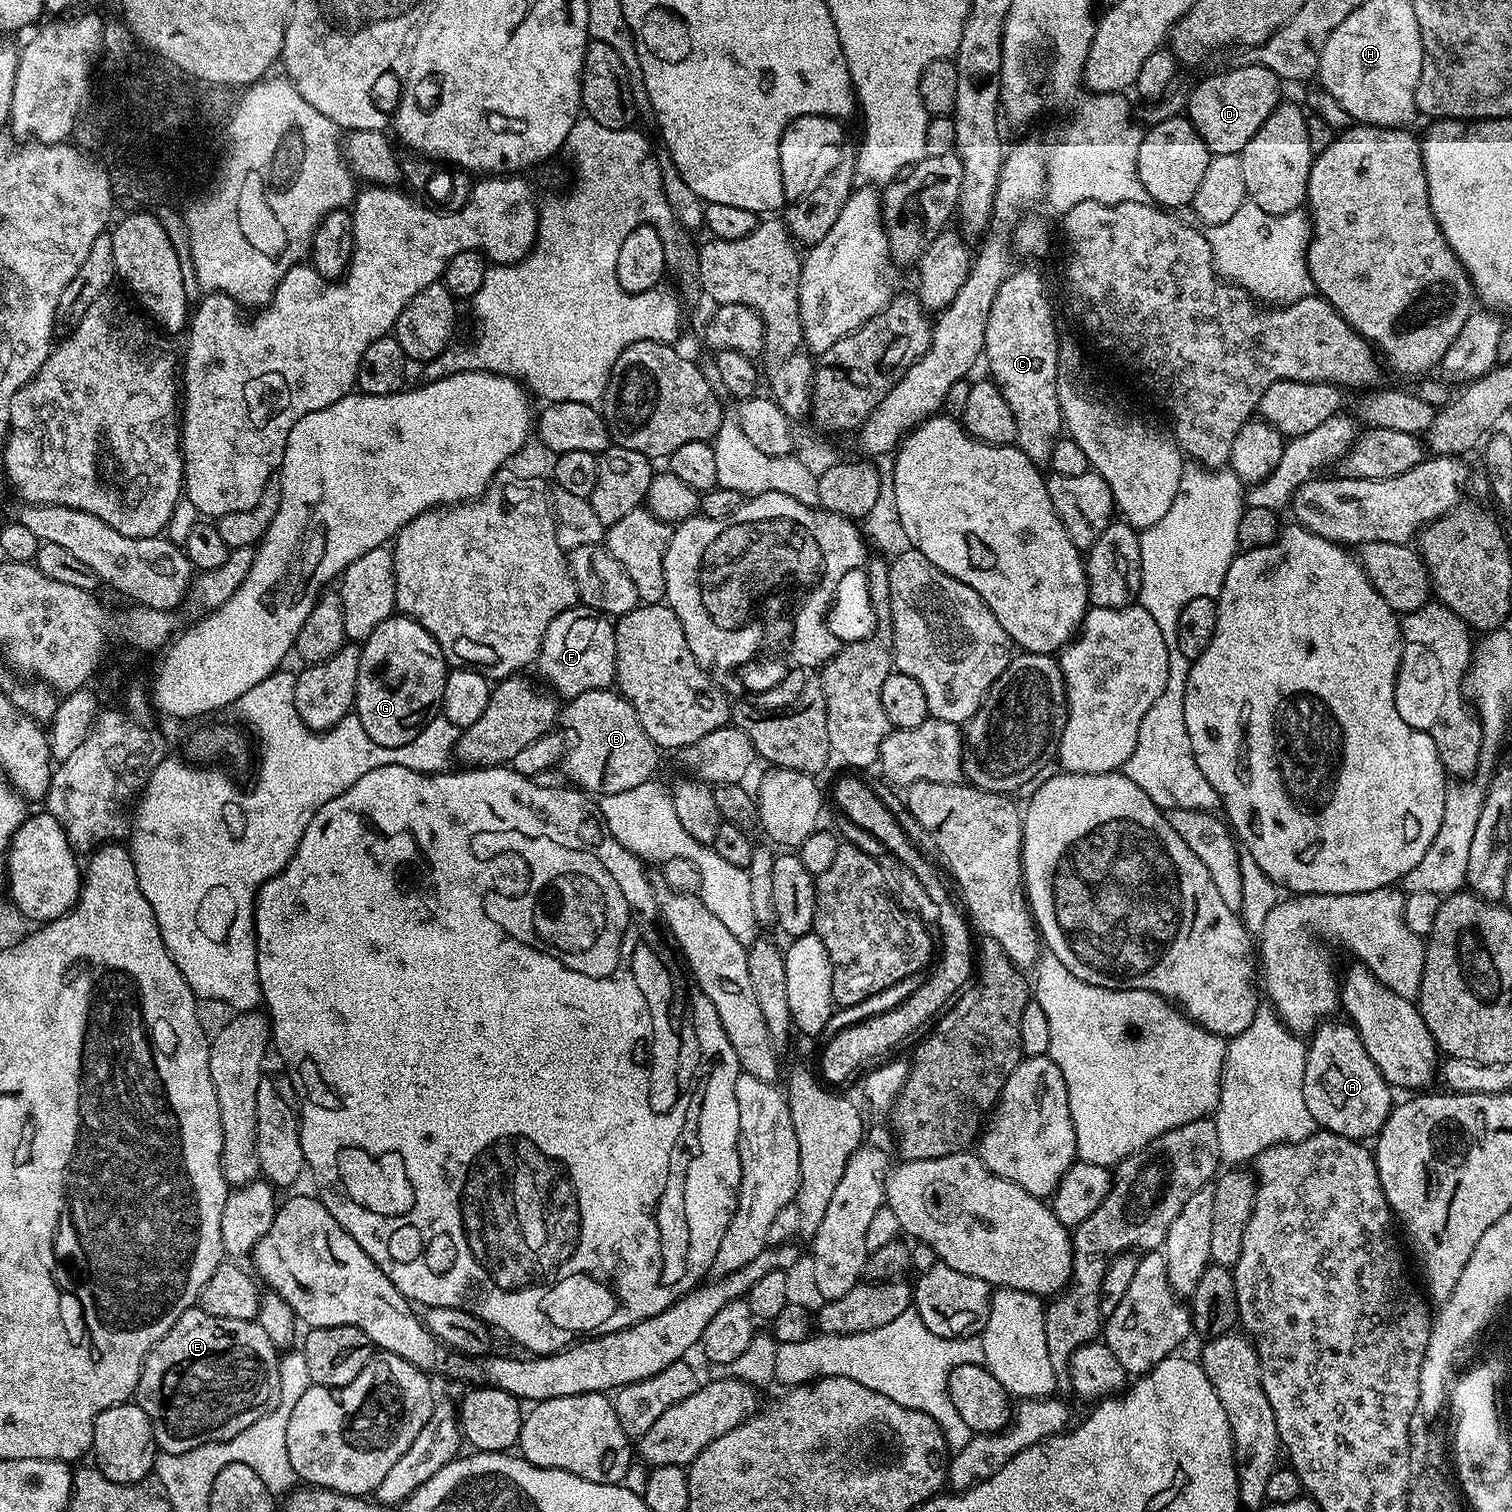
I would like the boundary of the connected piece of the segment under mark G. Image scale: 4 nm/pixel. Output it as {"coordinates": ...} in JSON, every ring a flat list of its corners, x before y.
{"coordinates":[[394,614,386,618,386,622,378,622,374,634,362,641,359,650,354,715,362,722,362,730,366,730,378,746,397,748,406,746,406,742,414,742,430,717,442,709,442,694,446,690,450,665,444,659,438,642,434,642,432,635,418,622,408,616]]}

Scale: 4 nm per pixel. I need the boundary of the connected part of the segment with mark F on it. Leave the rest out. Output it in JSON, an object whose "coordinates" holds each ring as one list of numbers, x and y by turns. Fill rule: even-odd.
{"coordinates":[[573,606,550,622,535,667,557,697,571,698,586,690,612,688,616,678,616,629,605,613]]}

